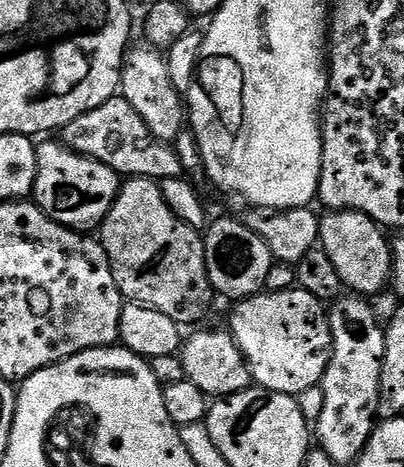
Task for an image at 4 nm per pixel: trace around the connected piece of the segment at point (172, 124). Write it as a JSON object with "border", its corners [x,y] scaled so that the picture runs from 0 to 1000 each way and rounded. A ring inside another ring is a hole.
{"border":[[[376,99],[356,101],[332,101],[317,113],[314,135],[300,150],[295,197],[314,218],[324,218],[324,227],[334,227],[344,253],[364,261],[364,278],[374,278],[374,287],[384,287],[389,300],[426,310],[441,287],[460,272],[463,231],[453,221],[450,199],[438,197],[433,184],[423,184],[423,158],[413,158],[408,120]]]}

